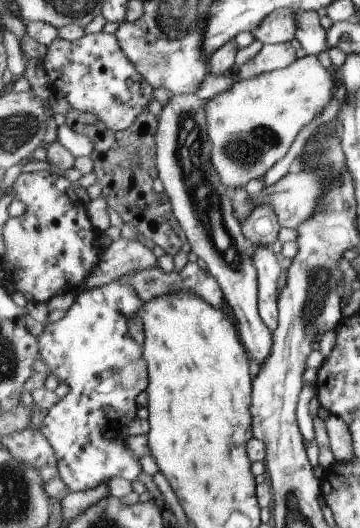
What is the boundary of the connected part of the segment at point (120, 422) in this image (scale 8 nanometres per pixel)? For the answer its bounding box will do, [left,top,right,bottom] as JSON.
[37,280,149,492]

